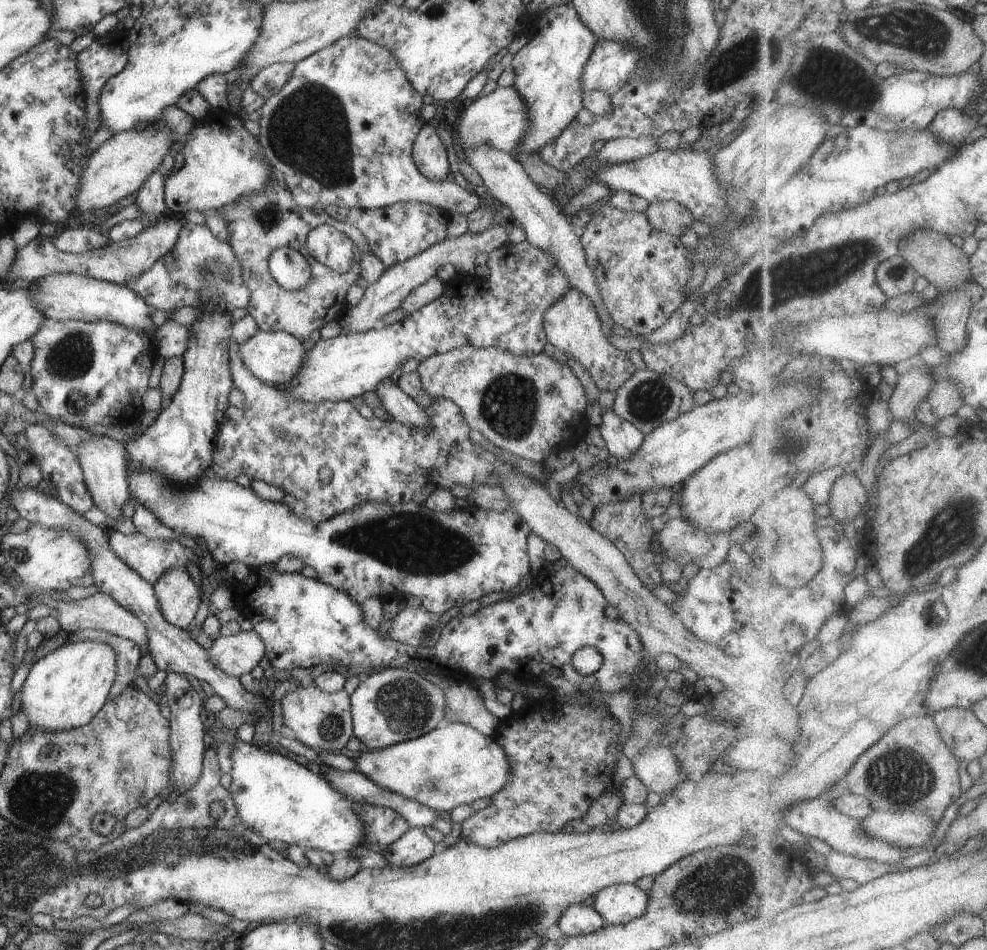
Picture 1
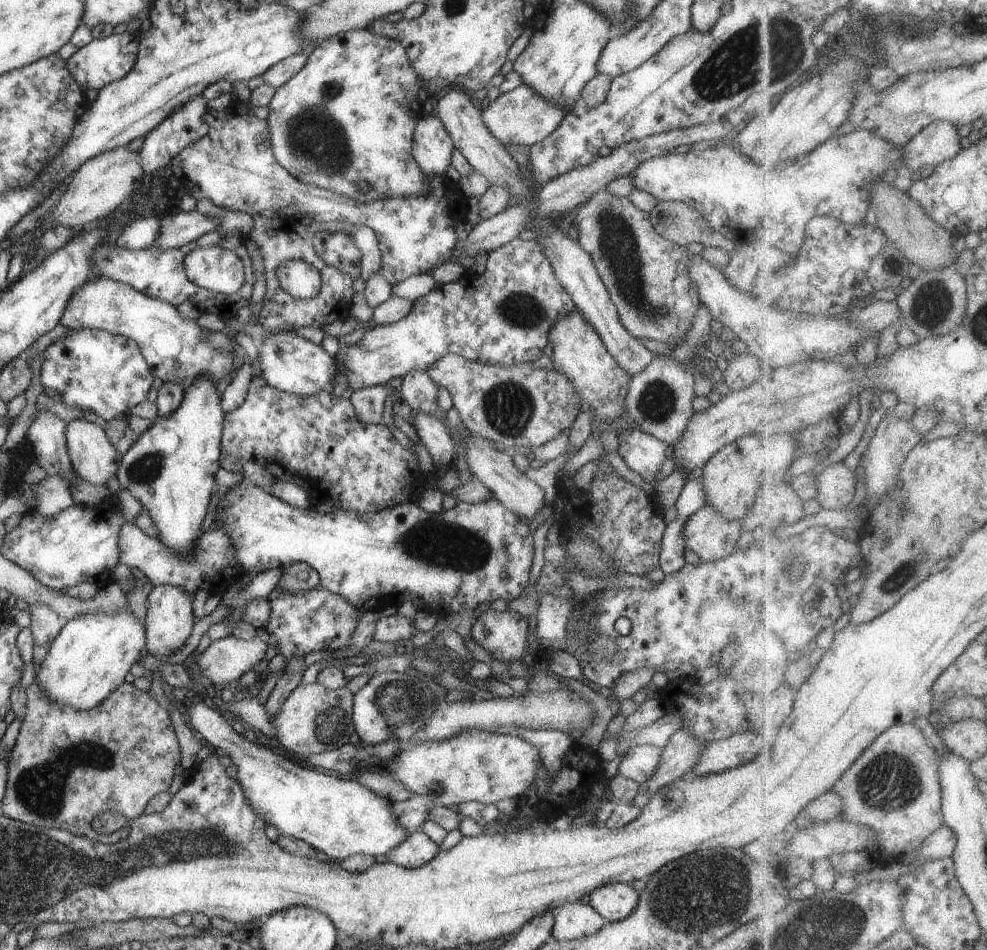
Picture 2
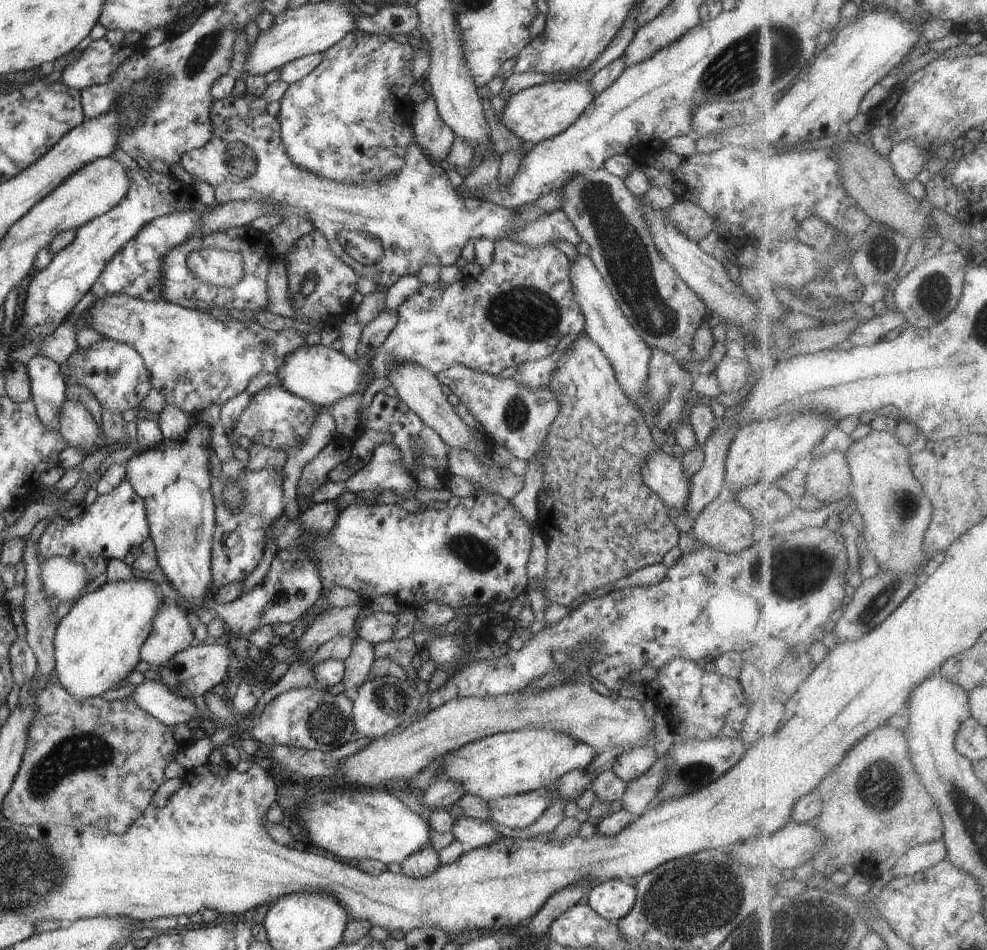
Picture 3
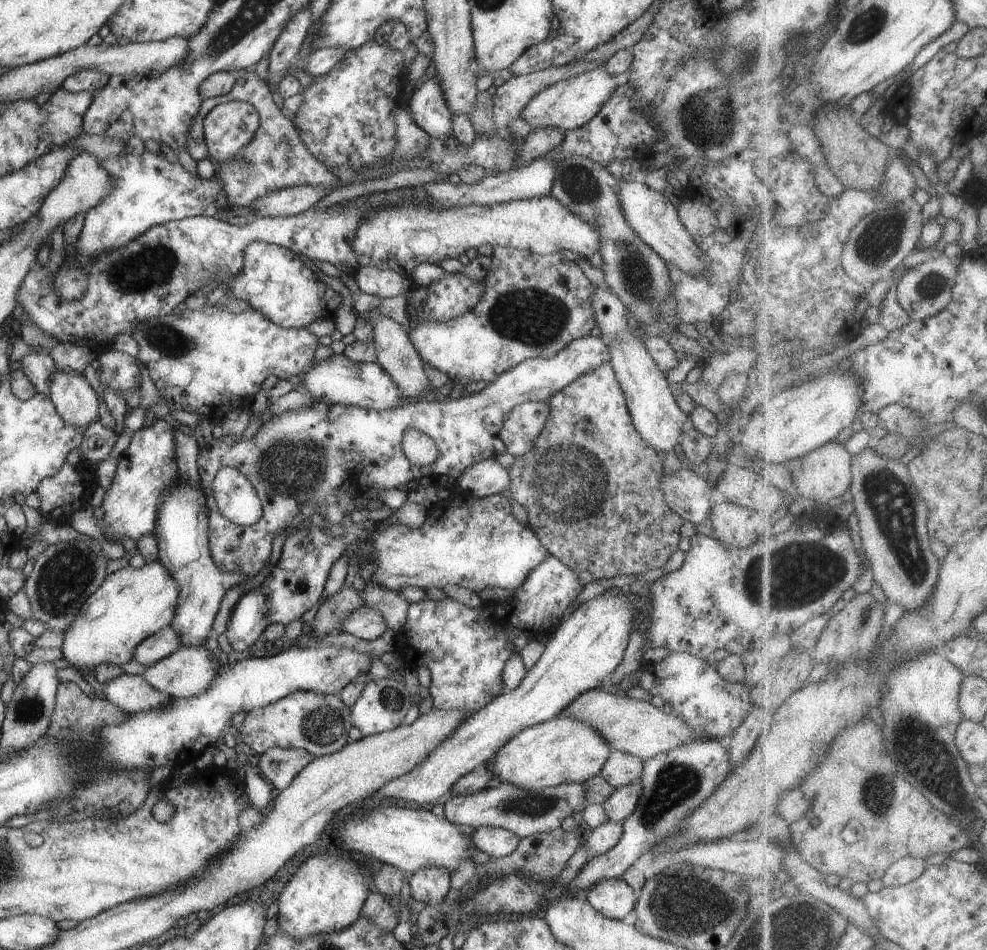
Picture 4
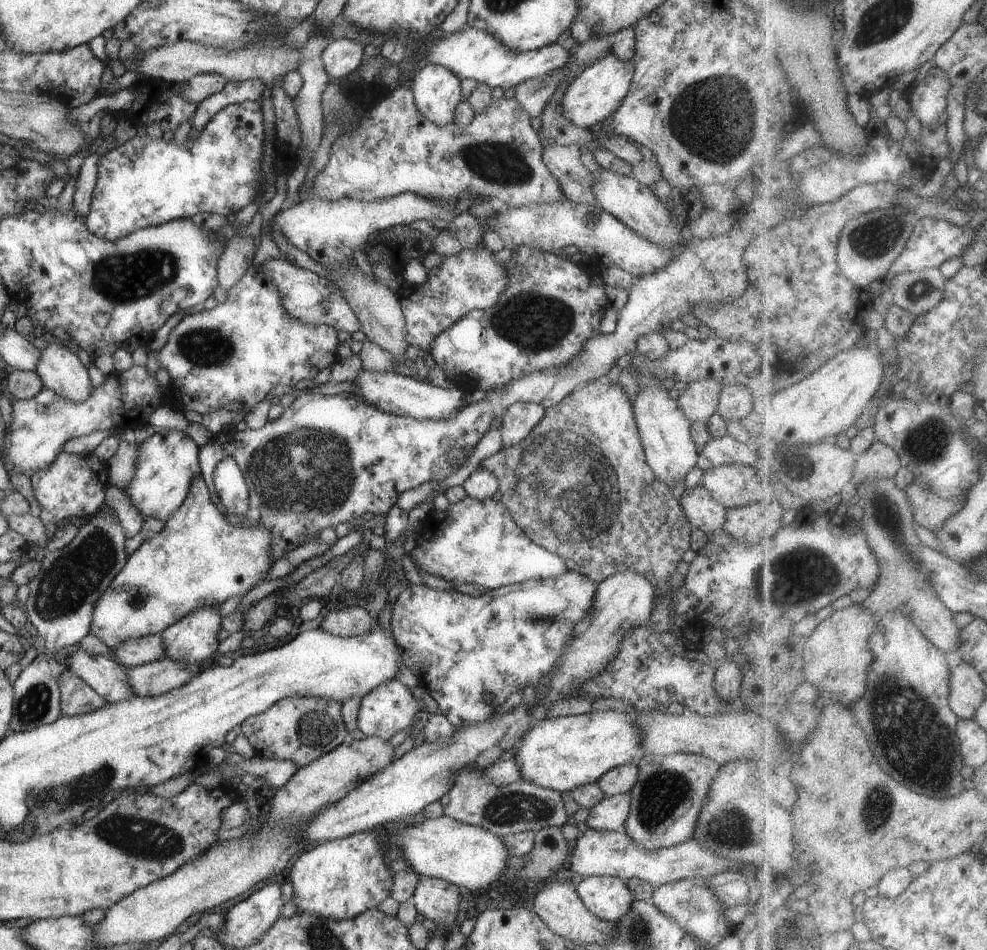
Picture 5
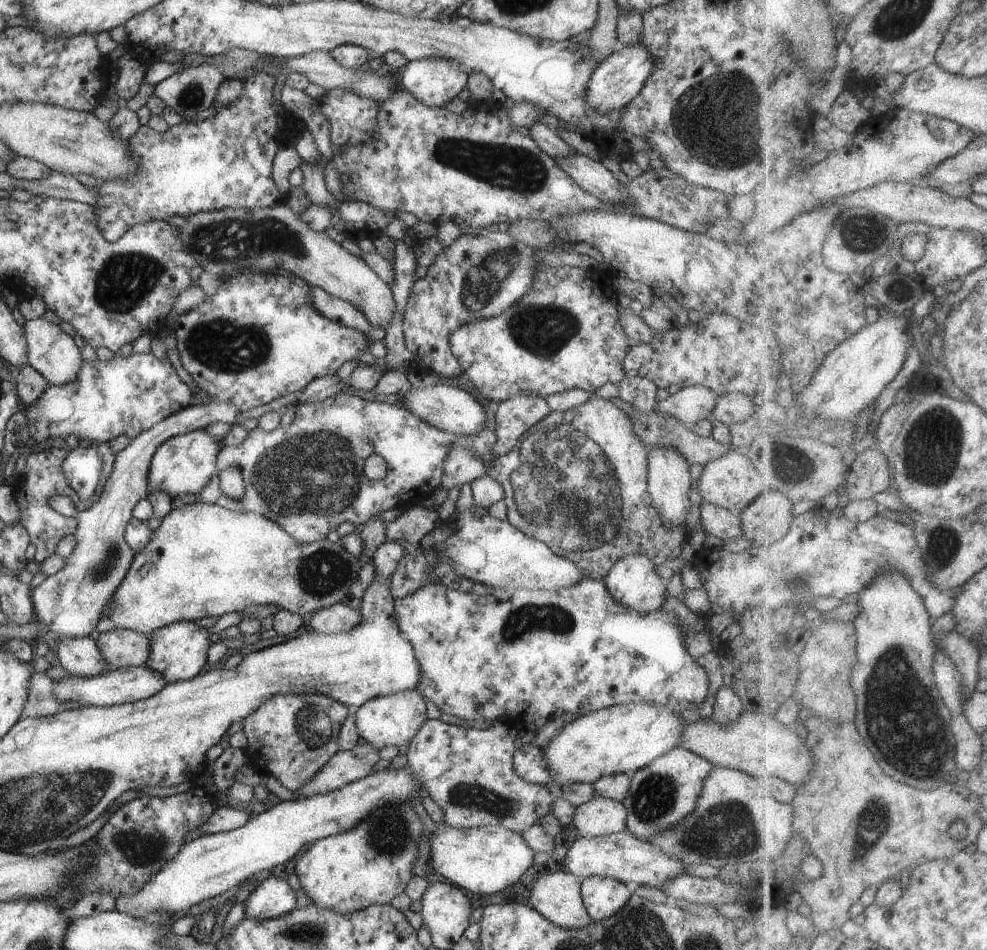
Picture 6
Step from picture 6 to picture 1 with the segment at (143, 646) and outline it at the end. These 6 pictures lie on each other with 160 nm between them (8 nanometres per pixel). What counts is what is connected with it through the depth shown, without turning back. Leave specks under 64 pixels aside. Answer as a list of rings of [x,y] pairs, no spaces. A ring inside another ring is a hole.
[[[171,568],[163,572],[158,580],[153,584],[153,589],[162,613],[162,616],[174,626],[187,630],[194,624],[194,616],[200,602],[202,602],[202,588],[196,585],[196,582],[188,575],[188,571],[183,568]]]

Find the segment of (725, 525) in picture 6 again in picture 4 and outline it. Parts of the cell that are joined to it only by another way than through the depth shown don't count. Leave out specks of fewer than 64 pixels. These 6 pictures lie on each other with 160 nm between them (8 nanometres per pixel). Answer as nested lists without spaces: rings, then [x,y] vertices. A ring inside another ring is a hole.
[[[680,469],[673,474],[661,474],[661,491],[665,494],[665,501],[667,505],[678,513],[684,521],[698,524],[700,522],[708,521],[709,514],[712,507],[716,505],[713,502],[710,491],[712,487],[709,486],[704,476],[695,473],[692,470]]]

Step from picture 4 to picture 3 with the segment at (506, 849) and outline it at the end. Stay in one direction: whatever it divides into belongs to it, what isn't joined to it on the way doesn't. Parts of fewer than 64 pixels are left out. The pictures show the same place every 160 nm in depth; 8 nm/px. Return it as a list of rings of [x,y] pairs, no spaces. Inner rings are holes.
[[[466,815],[455,817],[455,825],[452,825],[451,833],[455,836],[455,840],[459,840],[464,846],[472,849],[492,844],[500,837],[504,837],[487,822]]]

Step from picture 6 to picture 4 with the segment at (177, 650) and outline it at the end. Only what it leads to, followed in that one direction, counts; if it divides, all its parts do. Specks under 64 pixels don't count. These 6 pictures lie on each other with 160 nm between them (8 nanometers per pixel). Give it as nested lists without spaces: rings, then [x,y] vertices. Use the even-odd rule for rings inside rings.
[[[178,476],[178,483],[172,483],[160,496],[157,504],[157,515],[153,535],[157,540],[157,558],[178,585],[178,600],[173,613],[171,627],[181,636],[182,645],[189,647],[205,646],[205,640],[214,635],[212,623],[218,614],[220,603],[225,592],[241,580],[248,579],[244,575],[220,570],[211,557],[208,542],[210,512],[206,506],[206,497],[202,486],[192,481],[182,481]]]

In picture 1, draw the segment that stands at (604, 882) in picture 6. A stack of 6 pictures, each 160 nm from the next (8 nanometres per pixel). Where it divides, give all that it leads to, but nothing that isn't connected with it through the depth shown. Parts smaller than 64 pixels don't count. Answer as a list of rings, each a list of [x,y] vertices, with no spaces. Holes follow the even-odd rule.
[[[634,883],[615,884],[599,890],[591,903],[606,924],[623,925],[647,911],[647,893]]]

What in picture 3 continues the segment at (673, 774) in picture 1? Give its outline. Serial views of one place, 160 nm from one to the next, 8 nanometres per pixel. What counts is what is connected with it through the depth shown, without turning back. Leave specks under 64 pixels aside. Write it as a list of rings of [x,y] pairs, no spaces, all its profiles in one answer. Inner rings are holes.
[[[654,746],[630,748],[630,750],[624,751],[618,756],[612,771],[617,777],[629,783],[642,776],[654,764],[656,759]]]

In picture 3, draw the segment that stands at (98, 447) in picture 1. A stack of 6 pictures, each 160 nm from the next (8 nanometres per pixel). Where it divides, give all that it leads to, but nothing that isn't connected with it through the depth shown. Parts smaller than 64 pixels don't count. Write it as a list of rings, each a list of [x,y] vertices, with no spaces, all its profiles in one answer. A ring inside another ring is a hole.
[[[64,401],[58,428],[68,447],[93,453],[101,432],[91,412],[81,403]]]

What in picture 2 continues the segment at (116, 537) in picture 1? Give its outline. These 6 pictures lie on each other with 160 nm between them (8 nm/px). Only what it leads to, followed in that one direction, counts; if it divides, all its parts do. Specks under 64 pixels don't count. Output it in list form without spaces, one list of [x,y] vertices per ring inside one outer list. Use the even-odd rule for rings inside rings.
[[[215,521],[207,532],[197,538],[197,545],[193,553],[186,558],[175,553],[158,537],[148,536],[133,522],[126,522],[121,526],[119,534],[119,562],[131,569],[139,570],[143,574],[143,578],[154,587],[156,585],[174,585],[183,588],[192,596],[198,589],[211,593],[222,592],[227,585],[247,574],[234,558],[229,536],[219,521]]]

